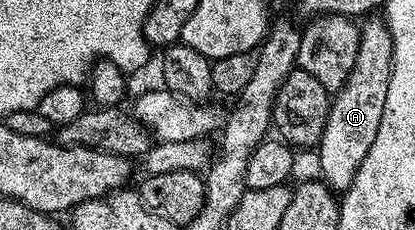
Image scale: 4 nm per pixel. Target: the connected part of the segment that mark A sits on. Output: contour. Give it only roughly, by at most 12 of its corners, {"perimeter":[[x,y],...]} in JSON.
{"perimeter":[[361,26],[316,151],[334,192],[353,183],[383,120],[393,41]]}

